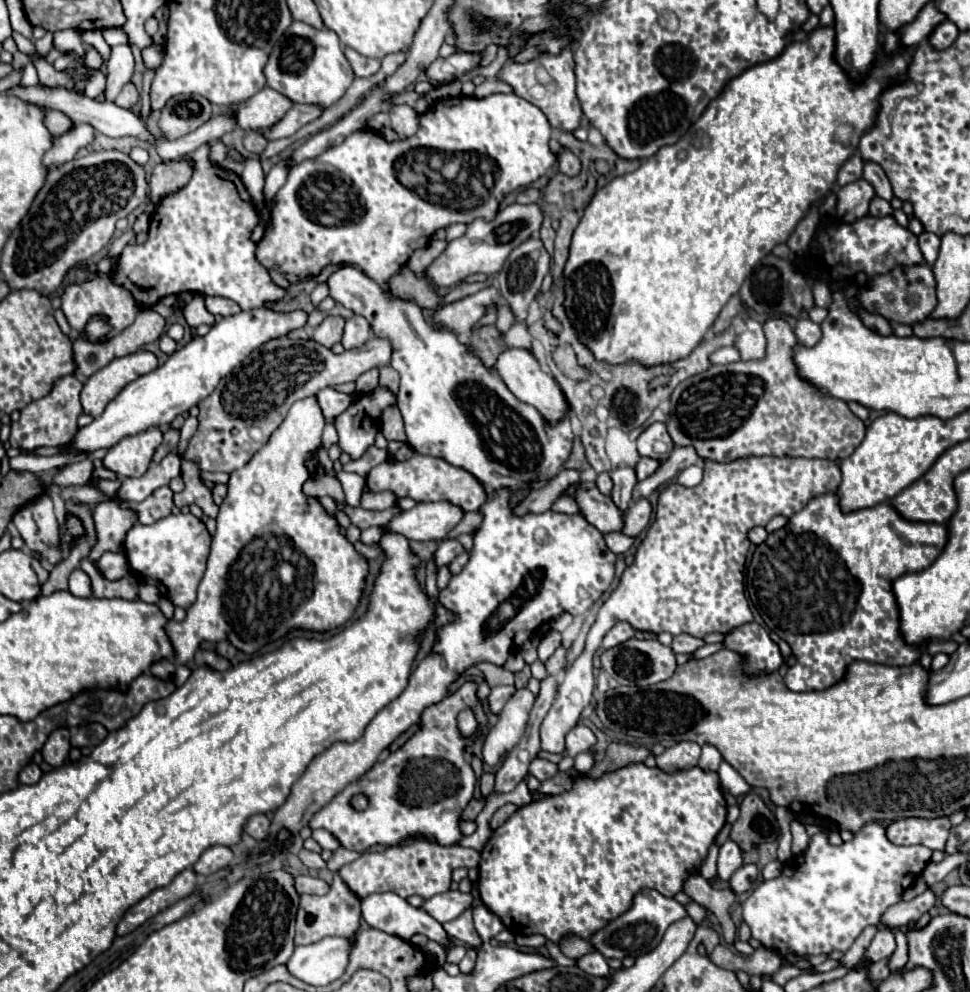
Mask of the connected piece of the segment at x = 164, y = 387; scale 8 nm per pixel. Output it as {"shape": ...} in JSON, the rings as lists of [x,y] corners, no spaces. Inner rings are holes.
{"shape":[[[255,308],[249,312],[239,312],[233,316],[221,318],[205,336],[197,336],[187,342],[181,350],[173,352],[169,360],[157,370],[139,376],[129,382],[105,408],[105,412],[77,432],[73,444],[67,450],[83,450],[93,454],[99,448],[111,448],[121,438],[143,432],[151,426],[171,424],[175,416],[187,412],[191,406],[197,406],[207,398],[221,378],[225,378],[233,368],[237,368],[255,348],[261,344],[287,336],[291,330],[303,328],[307,324],[307,312],[275,312],[271,308]]]}

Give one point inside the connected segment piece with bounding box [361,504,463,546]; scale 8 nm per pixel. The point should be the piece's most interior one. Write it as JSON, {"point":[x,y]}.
{"point":[426,521]}

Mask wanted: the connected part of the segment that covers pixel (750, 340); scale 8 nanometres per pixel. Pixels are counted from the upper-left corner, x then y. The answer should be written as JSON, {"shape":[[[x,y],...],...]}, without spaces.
{"shape":[[[745,320],[745,332],[735,336],[733,346],[739,350],[741,360],[761,360],[765,356],[765,334],[757,320]]]}

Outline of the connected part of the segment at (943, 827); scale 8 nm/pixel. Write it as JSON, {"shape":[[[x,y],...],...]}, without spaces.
{"shape":[[[933,818],[933,820],[897,820],[887,826],[887,836],[893,844],[923,844],[931,850],[945,850],[945,842],[949,836],[951,824],[949,818]]]}

